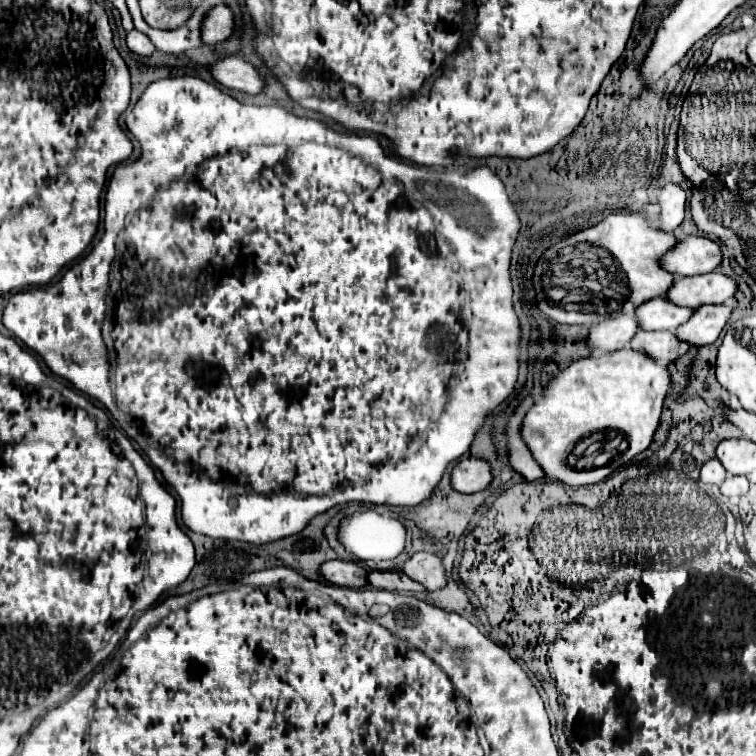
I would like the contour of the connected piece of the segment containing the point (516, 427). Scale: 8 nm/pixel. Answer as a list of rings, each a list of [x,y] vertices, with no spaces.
[[[525,400],[513,414],[511,422],[509,422],[509,462],[511,466],[521,472],[529,482],[531,480],[539,480],[539,478],[545,478],[543,474],[543,468],[535,462],[535,458],[531,458],[531,450],[527,450],[527,444],[523,442],[521,438],[521,424],[519,424],[519,418],[525,416],[525,412],[529,410],[531,402]]]

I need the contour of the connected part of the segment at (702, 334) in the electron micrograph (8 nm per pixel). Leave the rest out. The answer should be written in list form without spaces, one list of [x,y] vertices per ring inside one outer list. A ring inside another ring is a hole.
[[[727,304],[721,306],[701,306],[689,322],[677,328],[677,338],[691,342],[693,346],[713,344],[723,332],[733,308]]]

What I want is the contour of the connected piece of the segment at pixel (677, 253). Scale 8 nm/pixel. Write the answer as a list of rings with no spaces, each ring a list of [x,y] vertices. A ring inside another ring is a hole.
[[[687,236],[663,256],[663,268],[677,276],[715,272],[721,266],[721,246],[705,236]]]

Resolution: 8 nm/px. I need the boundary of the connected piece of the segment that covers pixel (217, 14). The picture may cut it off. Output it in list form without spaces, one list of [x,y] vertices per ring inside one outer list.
[[[223,4],[215,6],[203,20],[201,32],[203,32],[203,42],[211,46],[229,40],[229,36],[235,32],[235,20],[233,20],[231,8]]]

